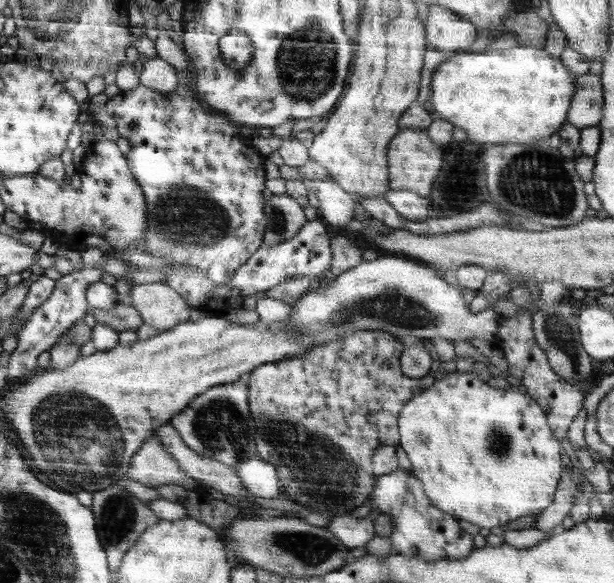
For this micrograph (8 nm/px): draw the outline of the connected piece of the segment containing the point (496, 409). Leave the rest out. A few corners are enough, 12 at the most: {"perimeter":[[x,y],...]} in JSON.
{"perimeter":[[452,368],[404,405],[433,506],[480,528],[548,509],[547,412]]}

